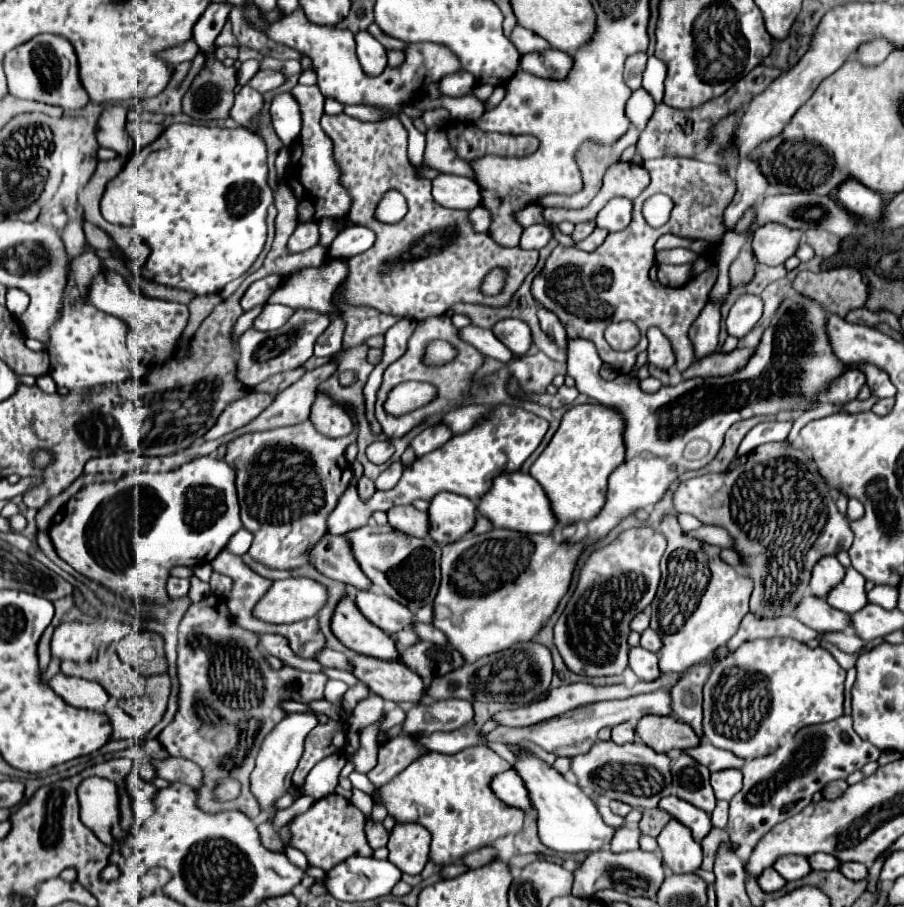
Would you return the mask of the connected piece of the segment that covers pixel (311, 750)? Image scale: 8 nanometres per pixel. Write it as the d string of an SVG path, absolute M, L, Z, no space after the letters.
M335 719L319 723L306 737L299 769L293 773L293 785L299 789L317 761L333 753L341 753L343 747L345 747L345 723Z

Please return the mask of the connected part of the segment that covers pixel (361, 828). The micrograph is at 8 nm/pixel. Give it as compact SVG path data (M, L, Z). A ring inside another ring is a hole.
M331 793L311 805L311 809L299 817L293 819L289 825L289 845L303 851L311 867L319 867L323 871L333 869L337 863L345 861L347 857L361 855L361 857L371 857L373 849L367 843L365 837L365 815L345 797Z

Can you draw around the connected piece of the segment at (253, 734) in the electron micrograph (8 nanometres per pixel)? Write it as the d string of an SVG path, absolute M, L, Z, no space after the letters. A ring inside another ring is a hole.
M207 595L205 599L201 599L199 603L193 603L187 609L187 613L179 625L177 651L179 651L177 673L179 673L179 683L181 683L179 711L173 719L173 723L161 731L159 741L171 757L183 757L183 759L195 761L203 769L205 785L197 791L199 807L203 811L215 813L219 809L237 809L237 811L245 813L249 819L255 819L253 797L247 797L245 779L253 771L255 757L259 753L263 739L287 715L287 711L283 711L281 703L291 699L291 701L309 705L311 701L323 699L323 689L325 689L325 683L329 681L329 677L323 673L305 673L301 669L287 667L287 665L281 667L279 671L275 671L259 649L259 635L237 627L237 623L233 621L233 615L229 613L225 599L217 597L217 595ZM229 775L233 775L233 779L237 779L241 783L241 793L237 799L221 803L215 799L215 787L219 785L221 779L225 779Z

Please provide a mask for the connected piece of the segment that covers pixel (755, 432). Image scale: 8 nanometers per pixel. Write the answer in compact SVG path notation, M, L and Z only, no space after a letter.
M759 423L745 435L739 447L739 455L745 455L753 447L759 447L761 443L767 441L785 441L789 431L791 431L791 423Z

